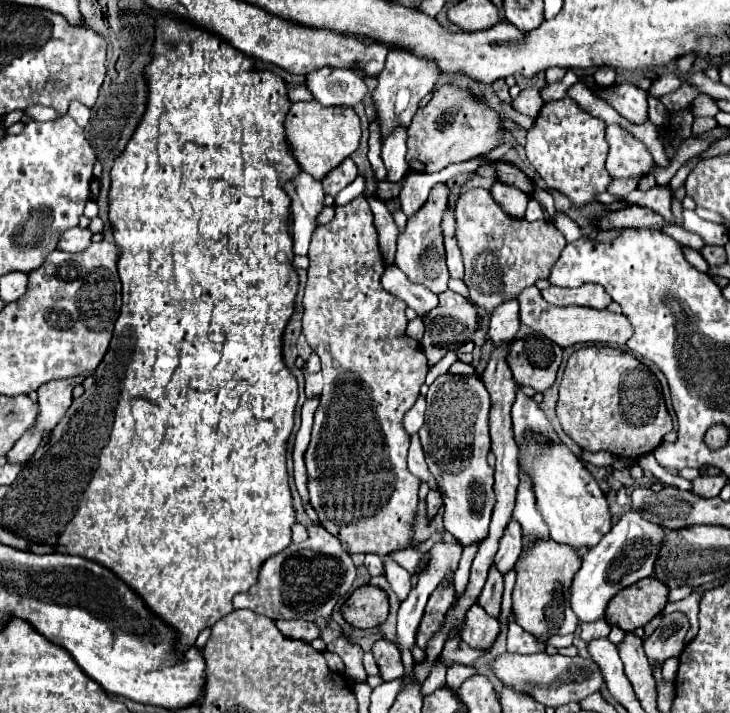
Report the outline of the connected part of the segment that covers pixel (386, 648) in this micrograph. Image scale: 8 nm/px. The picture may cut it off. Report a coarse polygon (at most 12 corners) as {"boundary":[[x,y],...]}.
{"boundary":[[378,640],[372,648],[384,682],[404,676],[400,650]]}

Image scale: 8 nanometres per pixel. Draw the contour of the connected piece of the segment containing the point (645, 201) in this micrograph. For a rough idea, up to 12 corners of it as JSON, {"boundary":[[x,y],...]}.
{"boundary":[[654,186],[648,192],[634,190],[620,198],[660,212],[674,222],[670,188]]}

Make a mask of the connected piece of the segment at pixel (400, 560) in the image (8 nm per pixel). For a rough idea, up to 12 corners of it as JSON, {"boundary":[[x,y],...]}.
{"boundary":[[446,531],[433,534],[416,548],[389,555],[413,575],[423,555],[436,542],[456,544]]}

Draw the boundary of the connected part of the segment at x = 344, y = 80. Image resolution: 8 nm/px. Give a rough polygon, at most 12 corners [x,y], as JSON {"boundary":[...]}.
{"boundary":[[336,68],[308,74],[322,106],[354,106],[366,94],[358,74]]}

